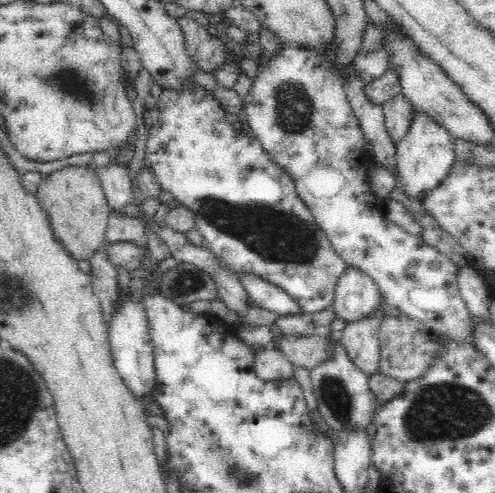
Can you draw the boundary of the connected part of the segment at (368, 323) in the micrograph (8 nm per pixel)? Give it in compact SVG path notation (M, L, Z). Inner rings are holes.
M381 294L381 306L374 315L348 322L343 332L339 333L350 359L367 375L378 373L380 354L377 341L387 307L386 296Z

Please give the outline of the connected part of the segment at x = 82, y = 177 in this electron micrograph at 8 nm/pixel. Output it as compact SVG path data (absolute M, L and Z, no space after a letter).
M90 165L64 166L44 175L35 195L48 213L53 235L77 261L88 259L103 247L111 208L96 169Z

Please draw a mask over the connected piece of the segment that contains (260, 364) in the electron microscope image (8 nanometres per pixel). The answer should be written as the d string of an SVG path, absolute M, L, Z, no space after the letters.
M274 345L255 354L253 367L260 380L274 381L292 377L293 365L282 352L274 349Z

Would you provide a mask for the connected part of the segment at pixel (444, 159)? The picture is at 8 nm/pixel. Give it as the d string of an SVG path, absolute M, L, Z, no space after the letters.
M413 106L412 109L414 109L414 112L412 112L412 122L410 122L408 126L408 132L406 132L406 136L404 136L402 140L399 140L395 144L395 157L396 157L396 166L398 171L397 178L399 178L399 184L401 184L401 188L403 188L403 192L407 196L411 196L412 199L413 198L418 199L418 198L422 198L422 196L424 196L425 198L428 192L430 192L432 188L434 188L440 182L440 180L442 180L446 176L446 174L450 172L450 166L452 166L452 162L454 162L455 160L455 145L454 145L455 138L447 131L447 128L440 126L440 124L438 124L435 120L432 120L431 116L428 116L425 112L422 112L421 110L415 110Z

